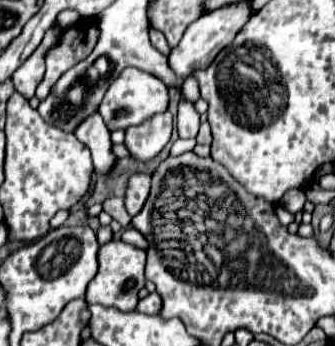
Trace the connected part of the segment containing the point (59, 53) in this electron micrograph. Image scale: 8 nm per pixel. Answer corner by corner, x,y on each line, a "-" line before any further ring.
86,17
80,19
78,25
72,25
70,29
64,29
58,37
58,43
46,54
46,78
43,78
36,89
35,96
44,100
49,94
54,83
72,69
78,61
88,57
88,53
94,49
98,41
98,19

